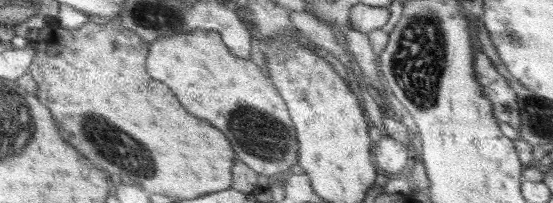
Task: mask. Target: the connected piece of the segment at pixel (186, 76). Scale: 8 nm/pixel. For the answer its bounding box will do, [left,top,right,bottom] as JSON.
[146,29,298,177]

